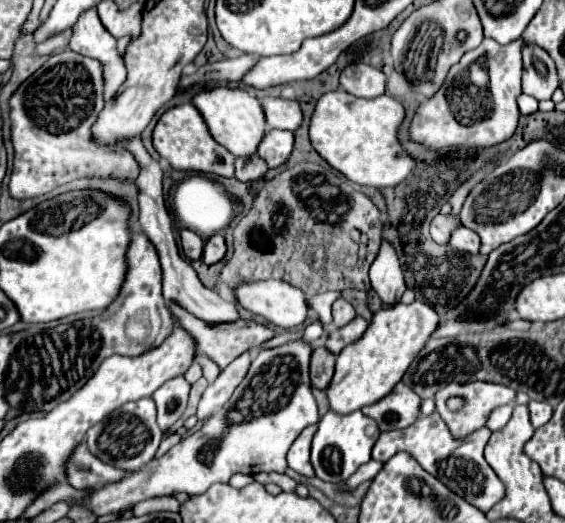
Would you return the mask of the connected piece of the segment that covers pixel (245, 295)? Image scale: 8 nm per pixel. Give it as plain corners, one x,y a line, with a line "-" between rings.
278,279
240,283
234,289
234,297
240,307
262,315
280,329
294,329
302,325
308,315
304,293

